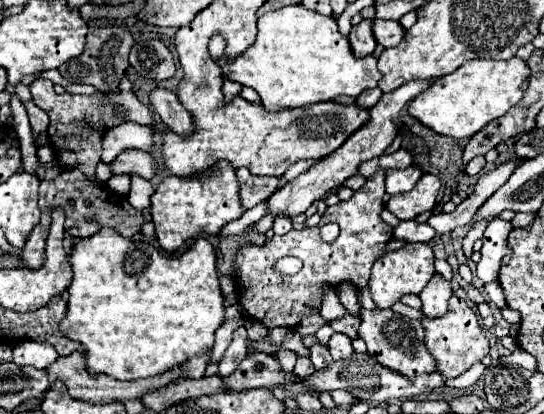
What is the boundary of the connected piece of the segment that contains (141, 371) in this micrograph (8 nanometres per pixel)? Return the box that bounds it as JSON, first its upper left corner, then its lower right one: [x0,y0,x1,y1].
[60,228,224,380]

